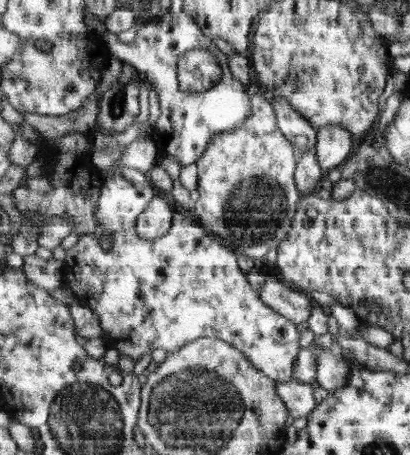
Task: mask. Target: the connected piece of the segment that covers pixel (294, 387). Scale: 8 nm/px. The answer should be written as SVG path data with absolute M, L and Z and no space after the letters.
M295 379L277 383L277 394L284 400L288 406L290 416L294 418L307 418L314 410L318 408L314 386L301 383Z

